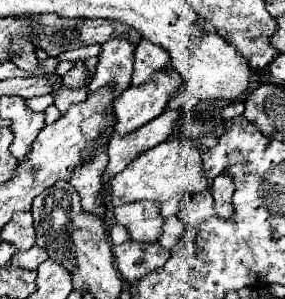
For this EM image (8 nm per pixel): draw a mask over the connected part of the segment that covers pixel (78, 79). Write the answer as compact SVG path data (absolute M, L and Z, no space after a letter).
M77 61L75 67L67 75L63 75L63 85L67 85L69 89L75 89L85 83L85 75L87 75L87 69L85 69L83 61Z

